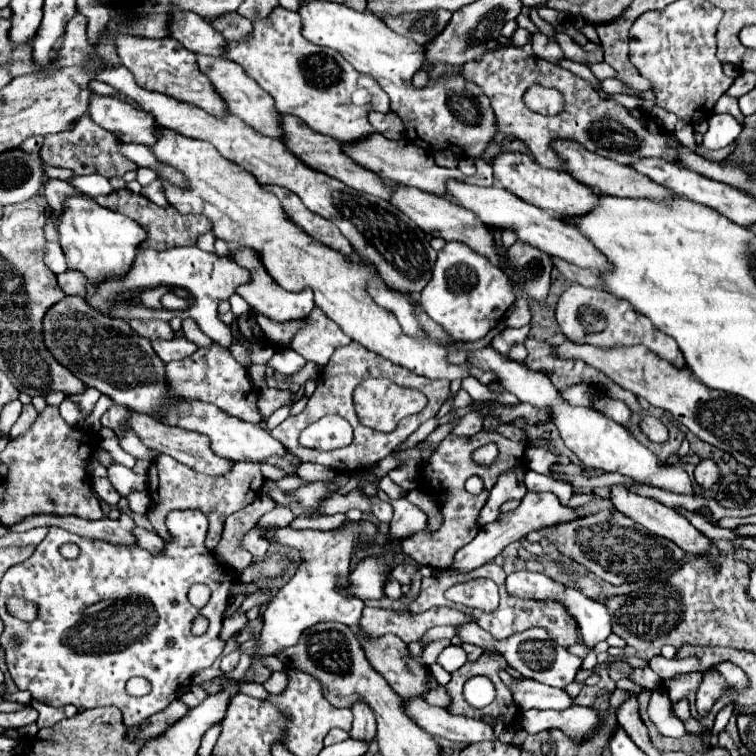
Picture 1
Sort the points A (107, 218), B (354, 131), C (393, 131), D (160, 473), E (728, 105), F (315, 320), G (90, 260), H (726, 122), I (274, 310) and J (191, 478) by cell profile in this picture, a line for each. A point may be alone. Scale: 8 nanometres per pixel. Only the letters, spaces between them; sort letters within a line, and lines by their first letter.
A G
B
C
D J
E
F
H
I

